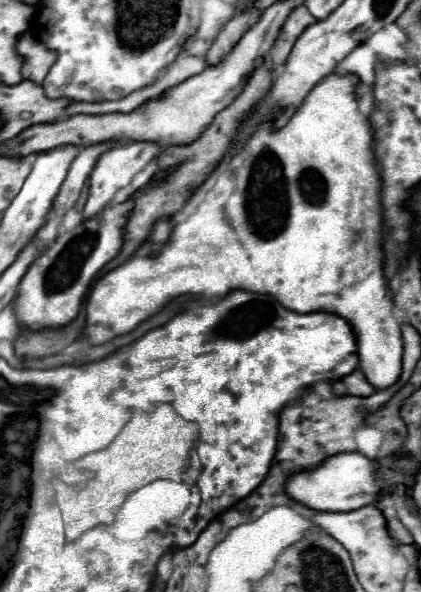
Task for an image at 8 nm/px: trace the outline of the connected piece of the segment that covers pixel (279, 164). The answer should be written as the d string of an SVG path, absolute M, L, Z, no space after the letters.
M328 74L322 82L318 82L310 94L304 98L304 102L298 106L298 110L292 114L292 118L286 122L284 128L274 130L272 120L262 122L254 134L248 138L248 144L234 154L224 166L220 166L214 172L214 182L210 184L210 188L206 190L202 202L196 205L194 201L190 201L177 214L172 216L173 228L168 242L160 248L157 256L150 256L150 244L143 244L130 258L130 260L120 264L118 268L110 270L108 274L104 274L92 288L90 296L88 296L88 304L86 304L86 332L84 338L86 340L94 340L94 344L104 344L108 340L112 340L114 336L120 334L128 334L132 332L140 322L148 320L150 316L158 314L164 306L168 306L174 298L178 296L202 296L206 300L216 300L216 298L224 298L226 294L230 294L232 290L248 290L248 292L256 292L256 294L268 294L272 298L276 298L284 308L292 310L292 312L338 312L338 316L350 320L350 324L354 324L354 334L358 336L358 356L360 356L360 370L366 376L366 380L370 380L370 384L376 390L388 388L392 384L396 384L396 380L400 378L402 372L402 336L400 336L400 324L394 318L394 302L392 296L388 294L386 288L386 278L384 278L384 228L382 228L382 182L380 176L374 168L374 154L372 154L372 126L370 120L358 110L358 98L356 98L356 86L358 86L358 76L356 74Z

